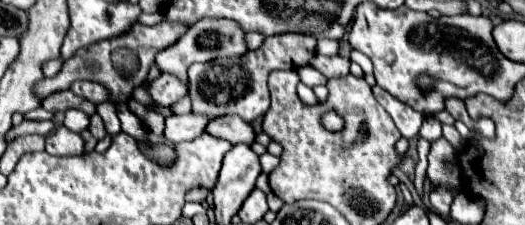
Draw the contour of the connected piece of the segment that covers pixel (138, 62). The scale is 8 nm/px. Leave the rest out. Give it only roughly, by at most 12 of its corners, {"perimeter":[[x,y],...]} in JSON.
{"perimeter":[[135,24],[127,36],[81,48],[39,96],[99,80],[111,102],[131,98],[155,56],[187,24]]}

